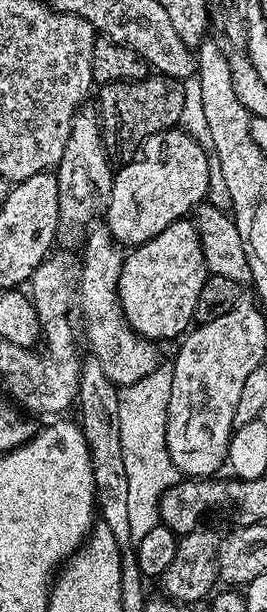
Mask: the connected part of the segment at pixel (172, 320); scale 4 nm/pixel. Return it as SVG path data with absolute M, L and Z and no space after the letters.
M189 218L177 219L175 223L168 225L168 229L164 229L164 233L152 237L146 243L137 244L131 251L134 252L125 256L118 282L118 299L122 302L122 312L126 314L126 320L146 339L163 341L162 339L170 339L178 334L181 336L191 326L200 289L204 289L208 278L202 233L197 222Z

